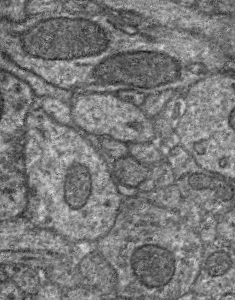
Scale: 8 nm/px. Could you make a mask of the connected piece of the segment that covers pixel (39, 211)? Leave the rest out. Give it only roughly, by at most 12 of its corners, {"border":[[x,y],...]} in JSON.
{"border":[[26,116],[24,215],[76,247],[124,198],[87,139]]}

